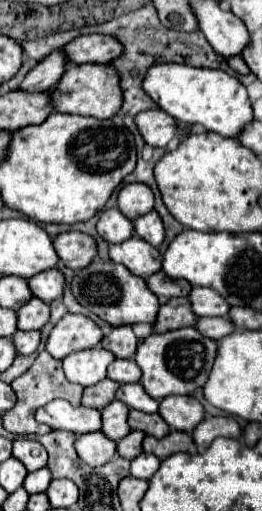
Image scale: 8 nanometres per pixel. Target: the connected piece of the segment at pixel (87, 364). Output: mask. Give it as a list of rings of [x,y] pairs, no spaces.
[[[102,346],[72,352],[64,358],[64,374],[70,382],[86,388],[106,378],[106,368],[110,362],[114,362],[114,358],[116,356],[112,352],[106,352]]]

